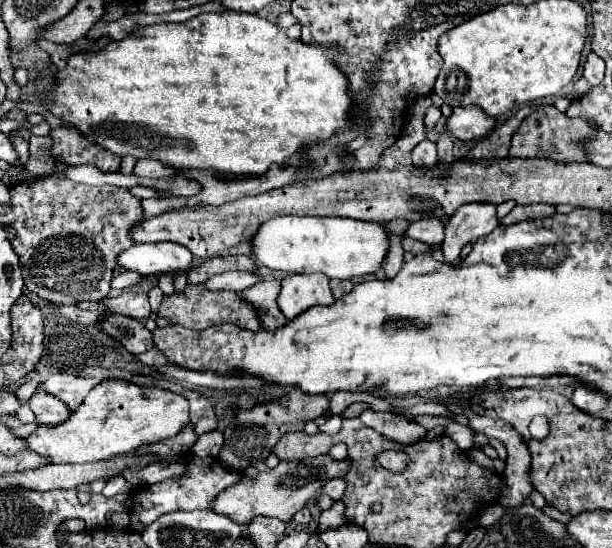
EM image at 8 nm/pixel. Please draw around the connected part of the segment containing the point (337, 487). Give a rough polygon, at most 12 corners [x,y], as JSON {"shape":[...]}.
{"shape":[[334,478],[324,484],[324,492],[332,500],[342,500],[346,482]]}

